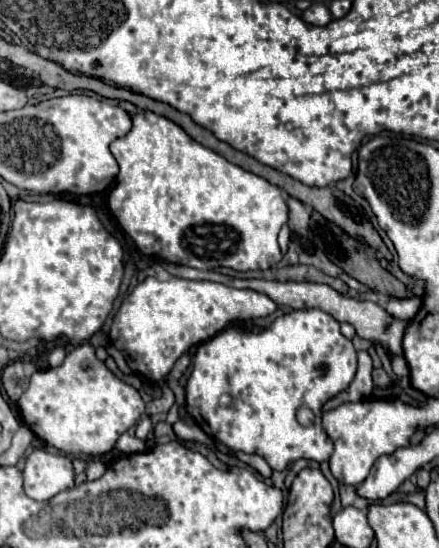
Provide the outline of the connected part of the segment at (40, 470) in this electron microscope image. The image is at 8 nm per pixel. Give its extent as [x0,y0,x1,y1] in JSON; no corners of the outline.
[23,448,75,502]

